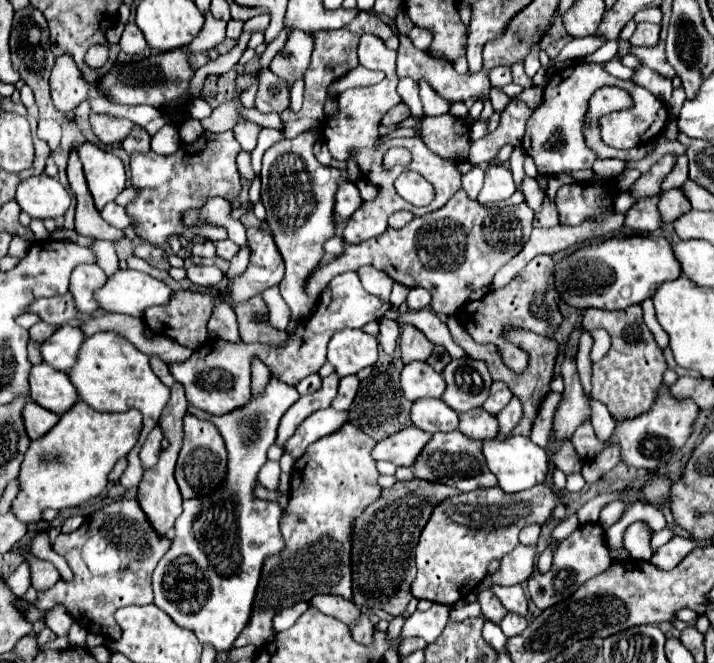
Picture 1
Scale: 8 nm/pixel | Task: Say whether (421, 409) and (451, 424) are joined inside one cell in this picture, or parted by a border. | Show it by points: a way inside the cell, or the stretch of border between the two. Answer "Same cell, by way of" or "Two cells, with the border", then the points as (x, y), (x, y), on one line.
Same cell, by way of (429, 409), (448, 416)

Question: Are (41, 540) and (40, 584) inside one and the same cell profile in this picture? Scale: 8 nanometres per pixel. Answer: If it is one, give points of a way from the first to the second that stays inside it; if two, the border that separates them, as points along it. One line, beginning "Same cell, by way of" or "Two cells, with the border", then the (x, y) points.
Two cells, with the border (30, 554), (34, 558), (47, 560), (48, 562), (54, 564), (54, 566), (58, 569), (58, 572), (60, 573), (61, 579)

